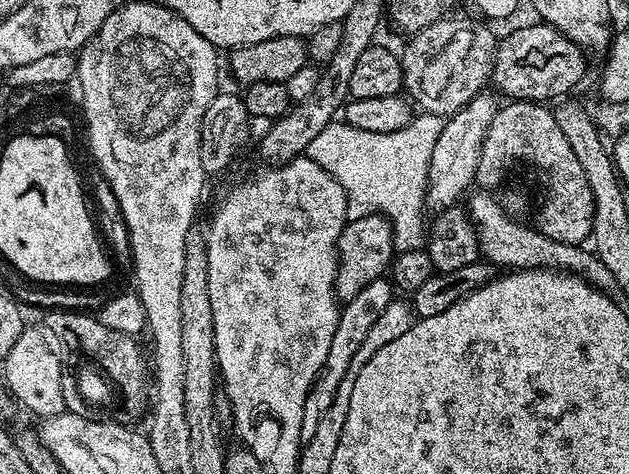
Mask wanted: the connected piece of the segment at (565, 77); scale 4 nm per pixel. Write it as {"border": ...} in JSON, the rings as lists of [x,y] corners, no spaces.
{"border":[[[535,25],[520,26],[513,34],[499,39],[490,82],[507,99],[548,104],[571,95],[572,89],[583,80],[586,54],[552,26]]]}

